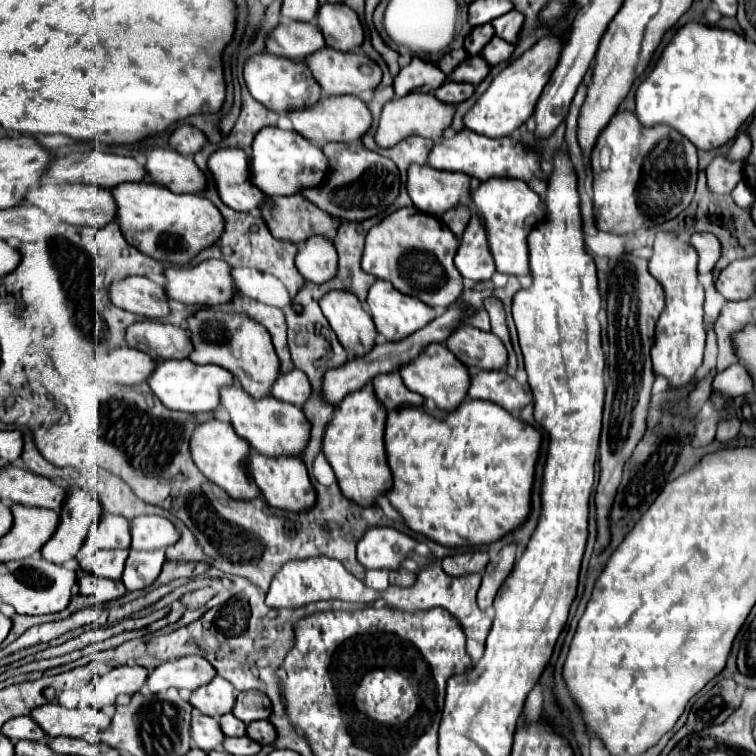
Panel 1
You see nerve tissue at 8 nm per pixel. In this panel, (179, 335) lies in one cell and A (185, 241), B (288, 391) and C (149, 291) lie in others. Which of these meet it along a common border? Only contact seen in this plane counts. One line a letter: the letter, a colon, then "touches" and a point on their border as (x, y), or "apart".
A: apart
B: apart
C: touches (151, 318)

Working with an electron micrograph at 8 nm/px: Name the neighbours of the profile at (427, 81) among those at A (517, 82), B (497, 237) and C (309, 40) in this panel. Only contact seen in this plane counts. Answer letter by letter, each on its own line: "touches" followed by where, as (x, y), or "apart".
A: apart
B: apart
C: apart

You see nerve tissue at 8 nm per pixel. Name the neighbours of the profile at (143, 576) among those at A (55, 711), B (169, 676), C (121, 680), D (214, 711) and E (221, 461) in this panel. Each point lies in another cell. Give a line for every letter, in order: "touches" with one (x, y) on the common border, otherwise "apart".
A: apart
B: apart
C: apart
D: apart
E: apart

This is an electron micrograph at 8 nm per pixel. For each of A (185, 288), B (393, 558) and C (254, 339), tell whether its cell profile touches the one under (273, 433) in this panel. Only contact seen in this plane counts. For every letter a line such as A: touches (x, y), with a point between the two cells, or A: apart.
A: apart
B: apart
C: touches (250, 394)

